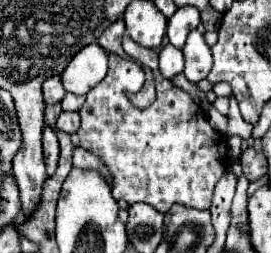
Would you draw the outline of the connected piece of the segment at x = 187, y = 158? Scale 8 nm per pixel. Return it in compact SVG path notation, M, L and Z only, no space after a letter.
M127 34L123 36L123 50L137 62L151 68L155 86L157 86L157 100L147 108L137 108L131 104L131 100L127 98L127 94L123 90L115 88L115 84L107 82L107 78L101 80L101 84L97 84L87 94L87 100L85 100L83 108L79 110L81 128L77 134L81 138L81 148L99 152L99 158L111 170L115 200L125 200L127 204L145 202L145 204L153 206L155 210L159 210L161 214L165 214L173 204L183 204L183 206L197 208L197 210L209 210L213 188L227 170L227 144L225 144L223 136L207 122L205 114L197 114L199 106L195 104L195 100L181 88L173 86L159 72L155 50L139 46Z

